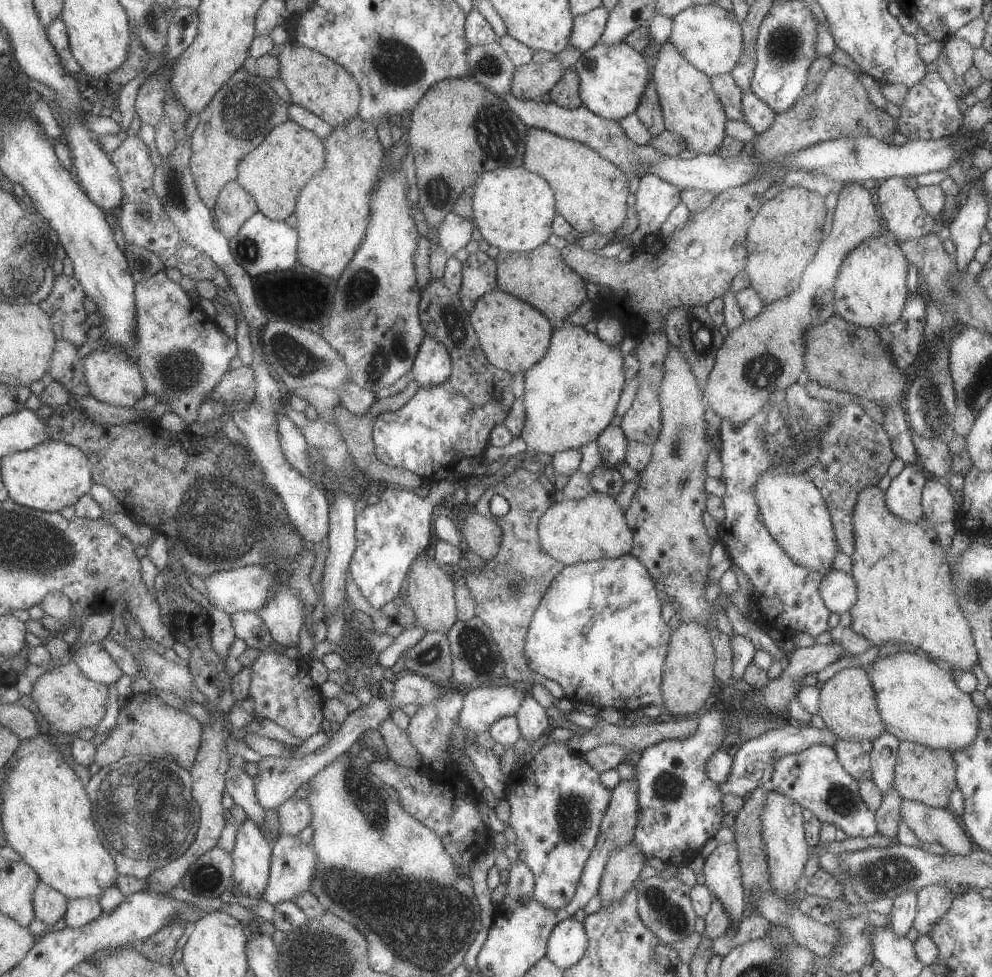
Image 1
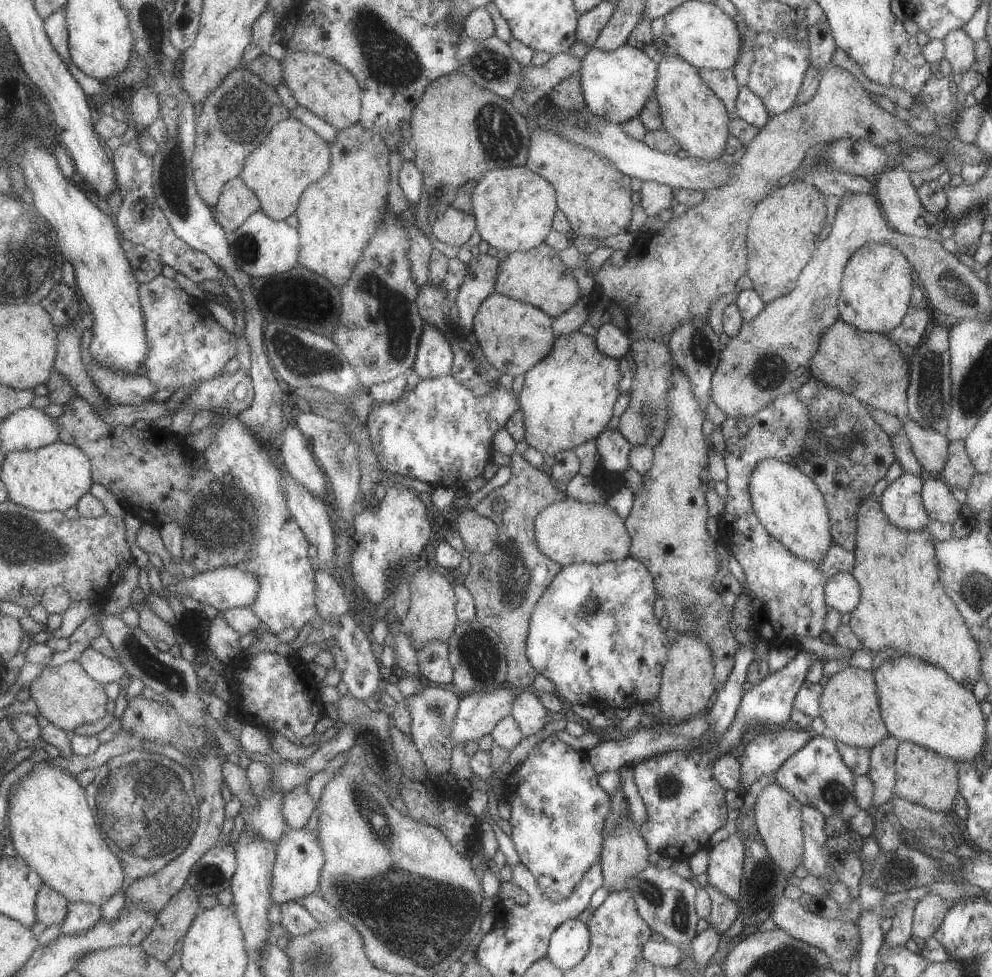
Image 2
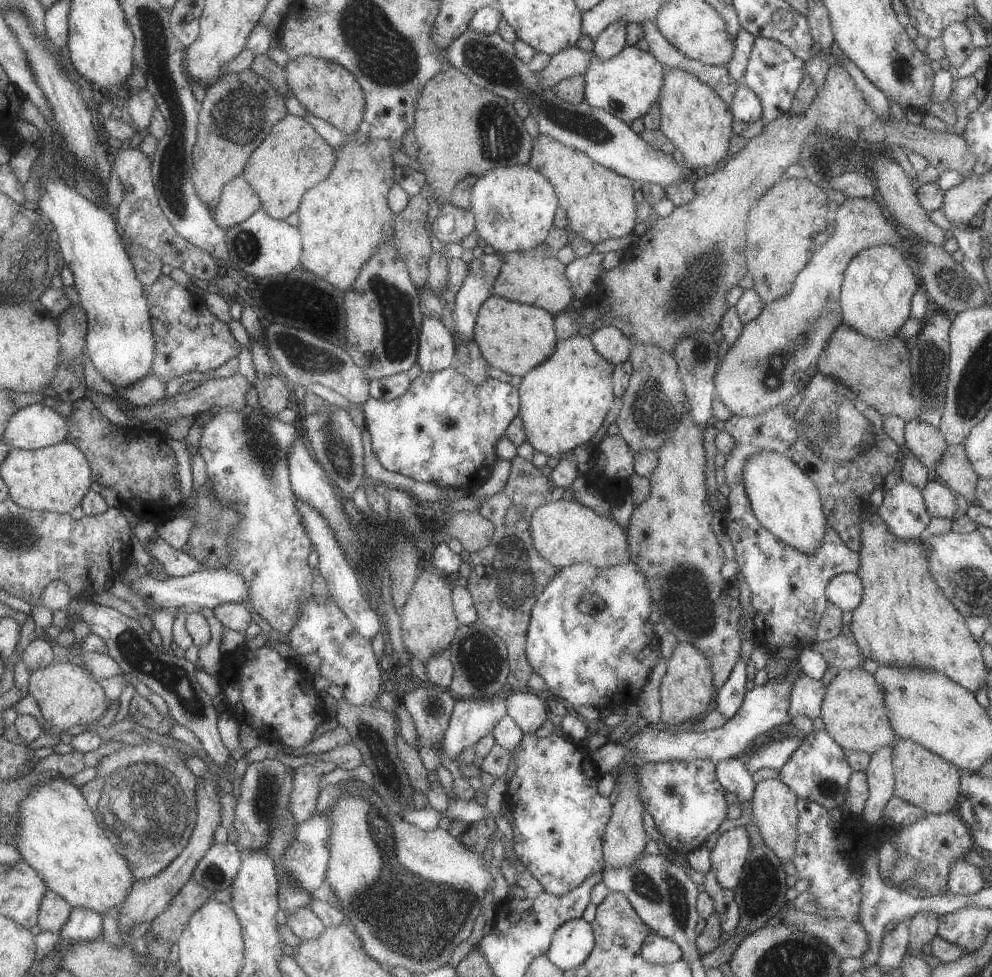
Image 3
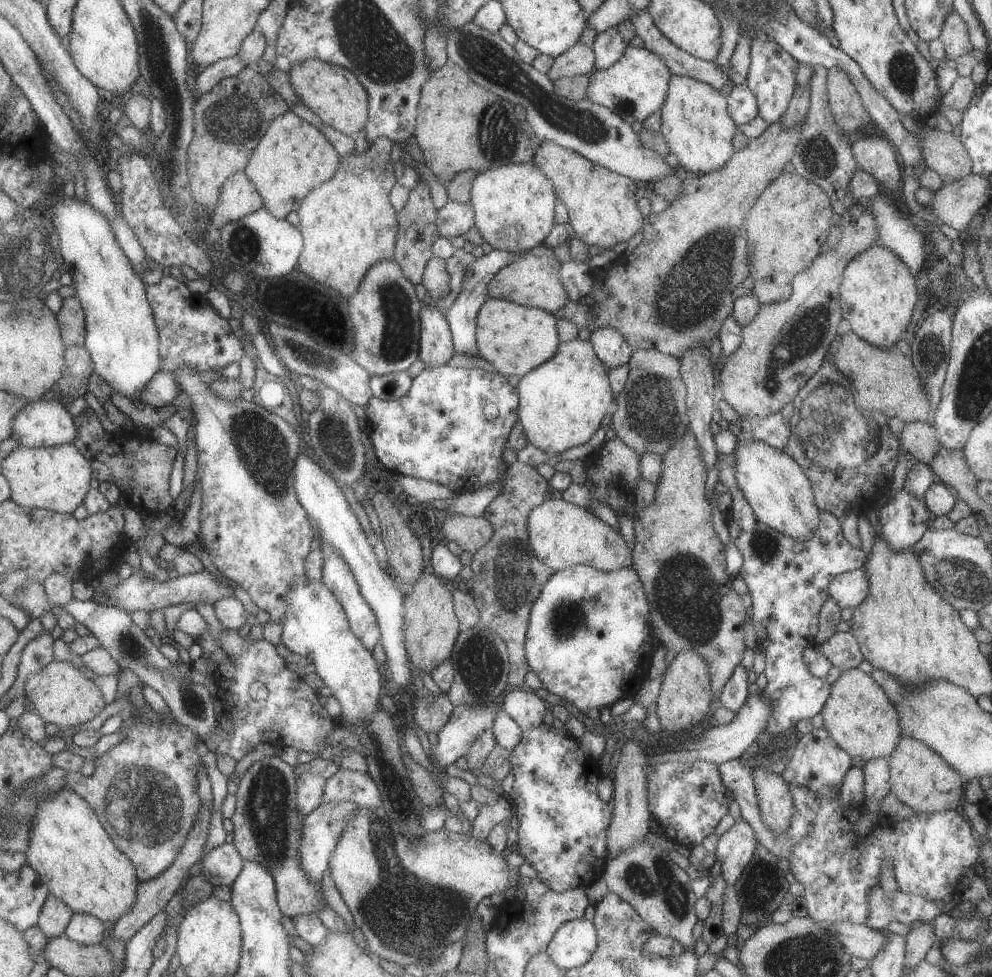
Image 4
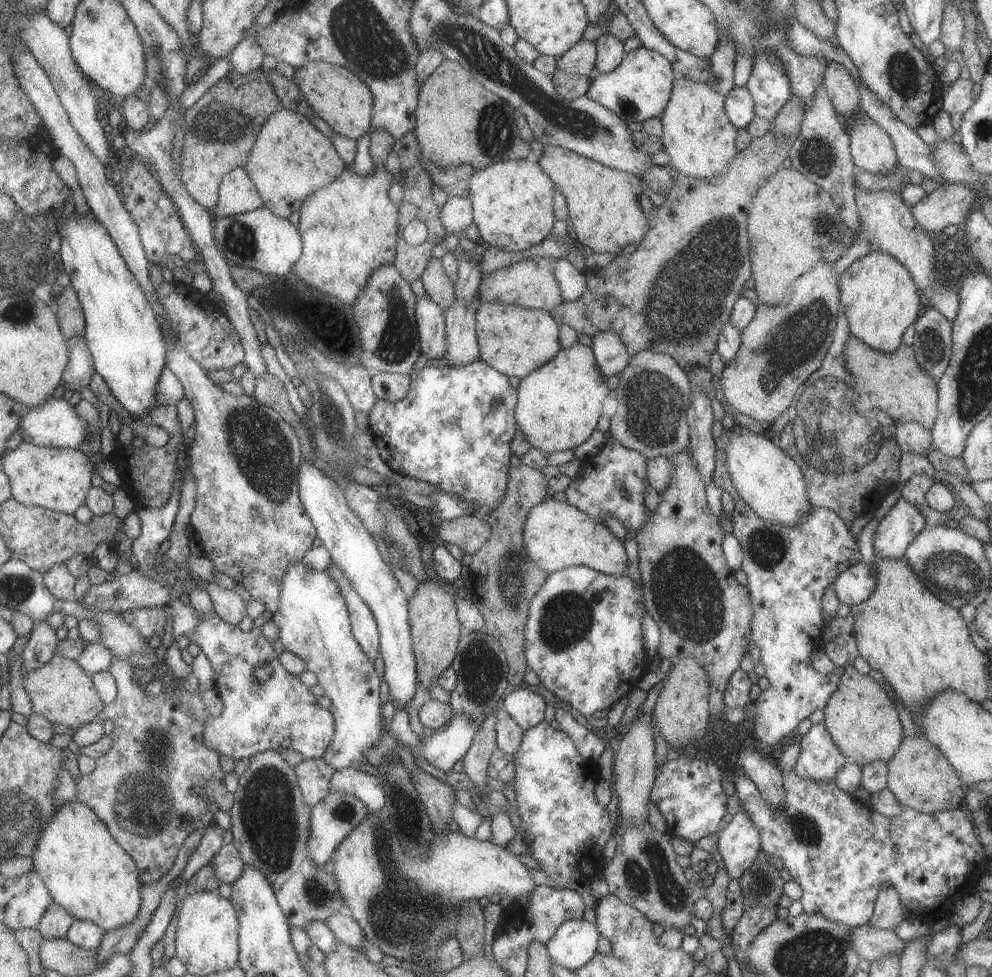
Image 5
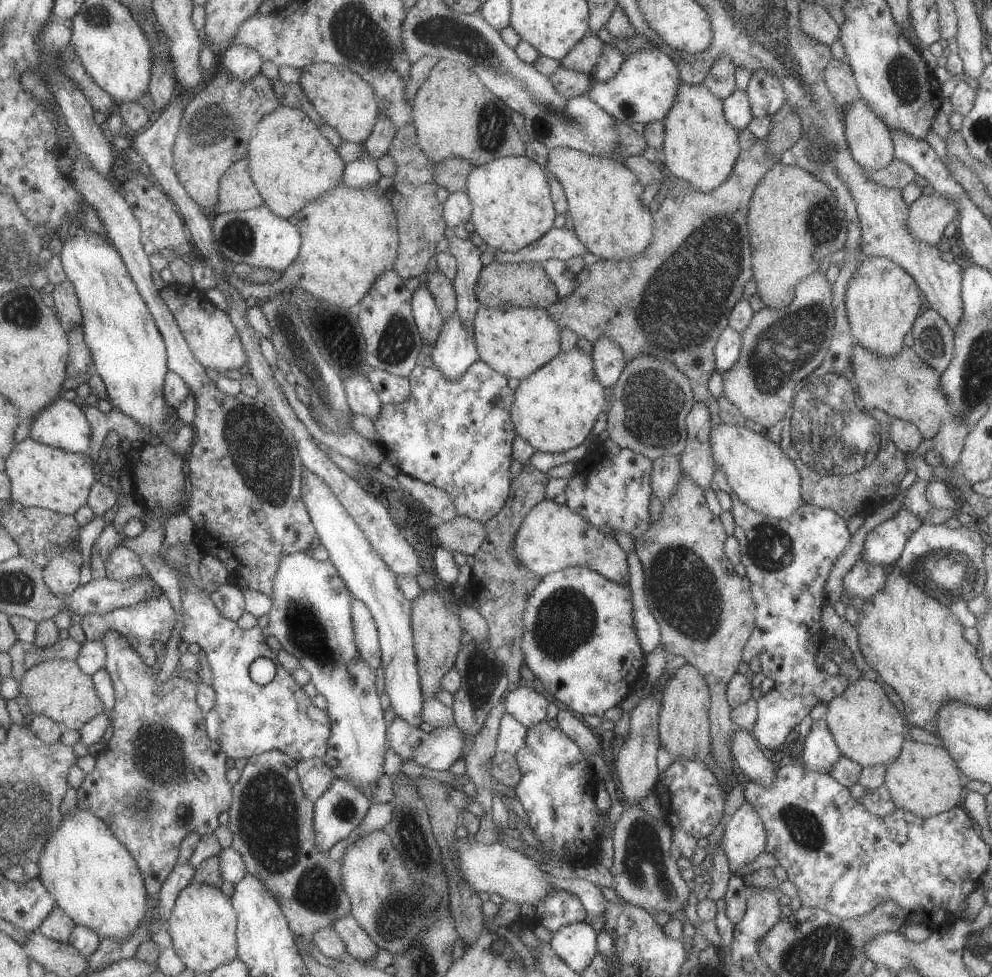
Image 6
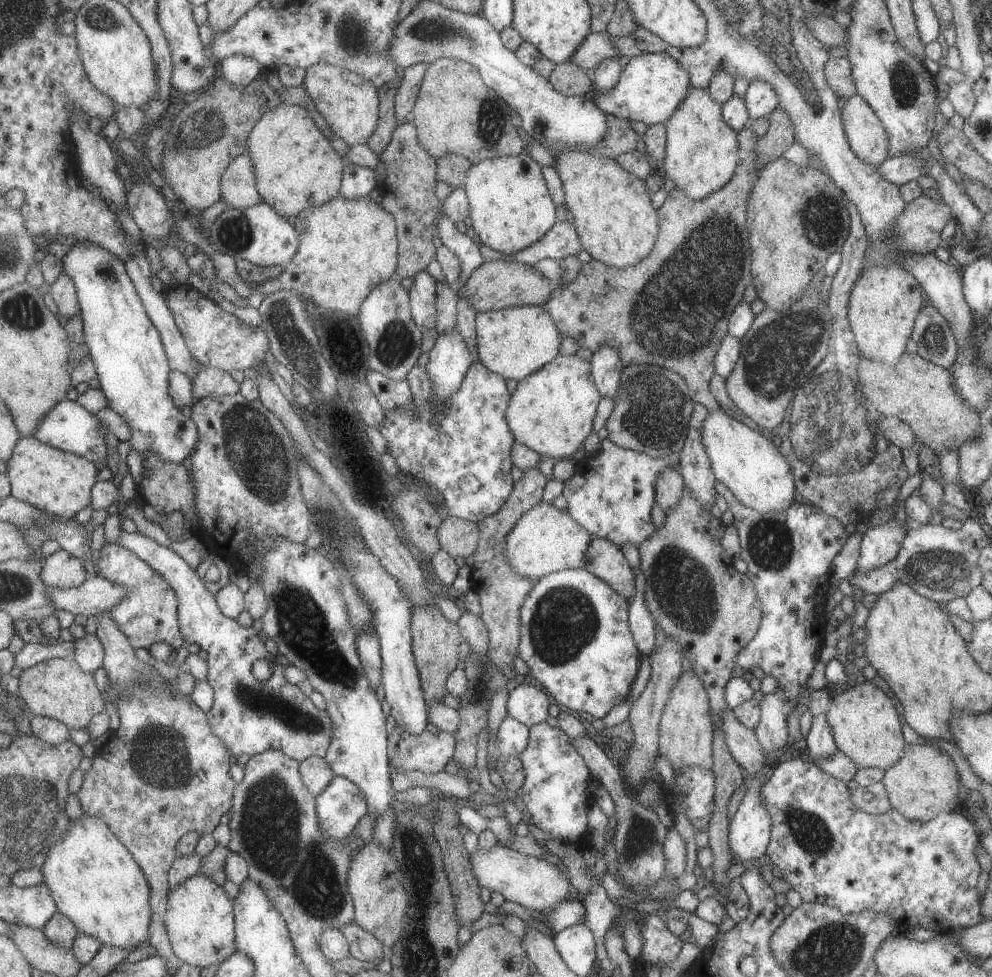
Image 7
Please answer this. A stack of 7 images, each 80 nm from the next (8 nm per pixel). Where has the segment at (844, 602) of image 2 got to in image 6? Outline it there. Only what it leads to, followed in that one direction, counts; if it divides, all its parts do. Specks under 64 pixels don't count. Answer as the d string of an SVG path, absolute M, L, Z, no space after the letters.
M861 559L853 564L853 568L843 576L843 597L845 593L856 596L859 599L873 597L885 584L887 574L882 565L867 564Z

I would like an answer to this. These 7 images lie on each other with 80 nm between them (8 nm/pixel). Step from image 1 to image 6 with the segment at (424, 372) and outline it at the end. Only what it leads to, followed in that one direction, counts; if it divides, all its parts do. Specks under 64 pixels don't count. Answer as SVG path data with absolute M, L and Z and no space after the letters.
M422 279L417 290L411 294L410 306L414 324L423 345L429 344L433 347L441 332L443 320Z

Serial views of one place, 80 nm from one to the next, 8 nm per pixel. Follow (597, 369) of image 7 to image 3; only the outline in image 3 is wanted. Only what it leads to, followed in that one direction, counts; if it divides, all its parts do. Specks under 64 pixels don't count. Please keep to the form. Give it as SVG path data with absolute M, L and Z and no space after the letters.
M603 326L588 337L595 352L611 365L628 360L633 344L613 326Z

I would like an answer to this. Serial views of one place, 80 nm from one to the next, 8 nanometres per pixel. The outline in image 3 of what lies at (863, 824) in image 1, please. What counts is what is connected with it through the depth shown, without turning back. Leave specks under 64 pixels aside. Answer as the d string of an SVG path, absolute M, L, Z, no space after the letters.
M813 730L804 736L798 748L789 756L789 759L777 771L777 779L793 790L796 798L813 800L819 806L833 810L840 809L847 794L847 780L851 775L851 768L847 764L845 751L841 749L833 738L823 730Z

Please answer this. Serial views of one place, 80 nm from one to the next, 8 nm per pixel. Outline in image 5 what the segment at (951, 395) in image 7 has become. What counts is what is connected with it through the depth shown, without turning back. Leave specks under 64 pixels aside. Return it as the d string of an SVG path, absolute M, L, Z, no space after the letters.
M850 335L844 345L844 366L853 376L864 413L877 409L887 413L896 423L915 422L925 429L932 428L938 414L936 383L918 368L912 346L900 343L894 352L883 353Z

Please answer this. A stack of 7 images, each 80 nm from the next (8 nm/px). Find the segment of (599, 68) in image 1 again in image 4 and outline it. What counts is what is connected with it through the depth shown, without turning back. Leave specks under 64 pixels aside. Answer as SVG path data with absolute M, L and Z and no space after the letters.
M627 45L615 64L605 70L594 69L587 76L586 98L593 104L611 110L626 124L631 125L633 122L642 122L653 112L660 111L667 96L671 76L669 68L661 62L657 54L649 52L647 48L631 48Z

